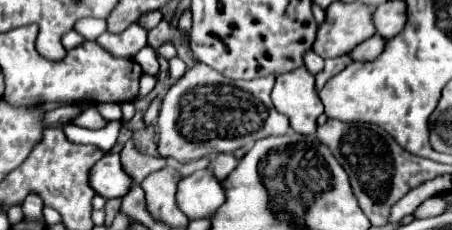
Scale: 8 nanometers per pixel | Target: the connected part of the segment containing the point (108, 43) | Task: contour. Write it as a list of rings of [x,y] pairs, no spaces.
[[[132,23],[122,33],[102,33],[96,43],[104,47],[110,55],[116,55],[120,59],[134,59],[136,51],[146,45],[146,31],[144,27],[140,27],[140,23]]]

